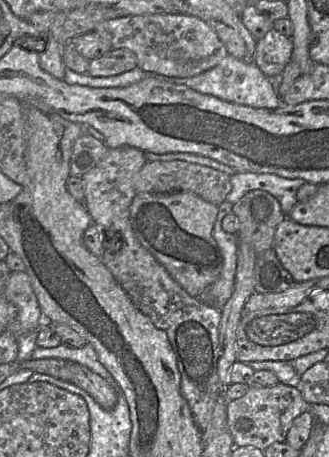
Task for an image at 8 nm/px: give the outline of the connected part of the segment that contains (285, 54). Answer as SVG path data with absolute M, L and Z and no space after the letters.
M272 29L256 42L254 63L265 76L276 80L291 61L292 52L291 38Z

